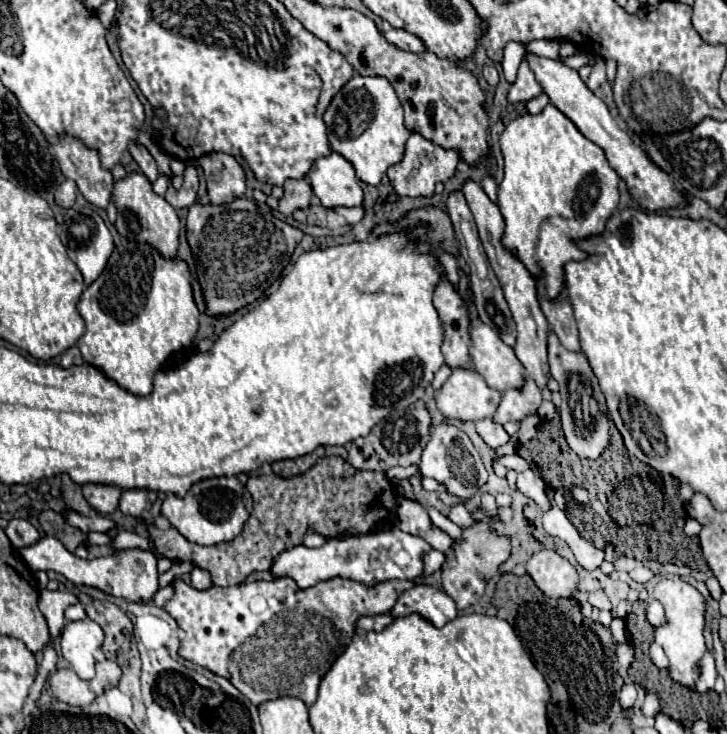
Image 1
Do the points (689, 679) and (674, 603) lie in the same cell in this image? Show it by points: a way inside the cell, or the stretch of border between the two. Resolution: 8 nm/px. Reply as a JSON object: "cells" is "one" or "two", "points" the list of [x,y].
{"cells":"one","points":[[690,640]]}

